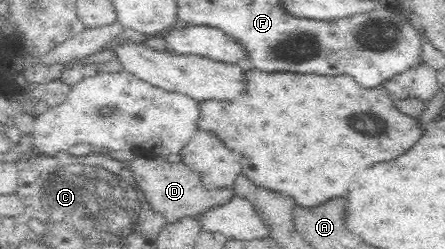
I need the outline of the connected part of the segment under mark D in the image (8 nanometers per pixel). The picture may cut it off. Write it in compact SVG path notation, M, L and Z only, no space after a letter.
M136 155L128 164L134 180L146 195L146 200L151 204L152 209L159 212L168 223L175 223L182 217L198 219L206 211L226 204L236 196L234 187L207 189L200 174L183 162L168 162L166 157L162 156Z

